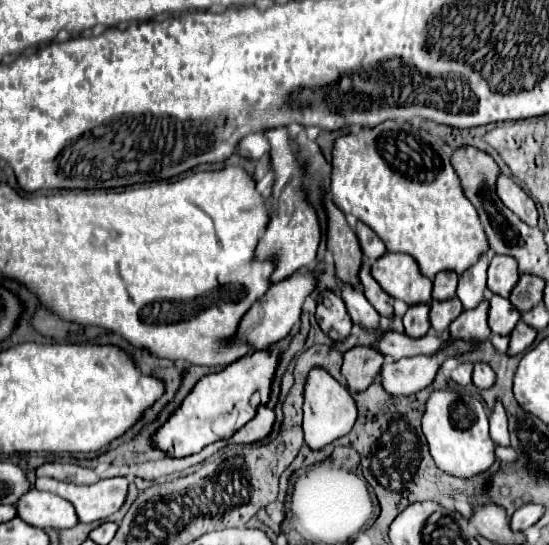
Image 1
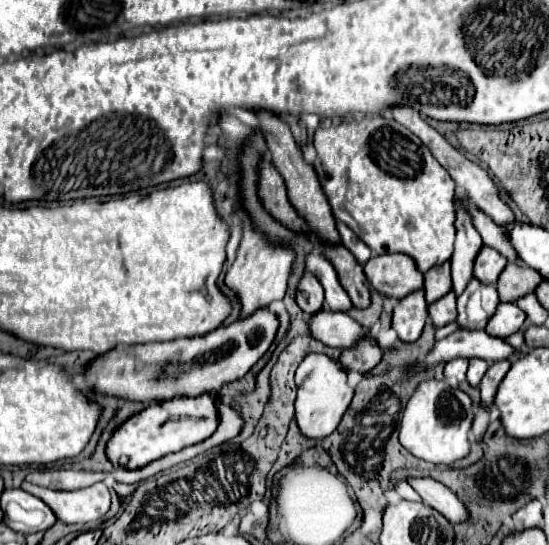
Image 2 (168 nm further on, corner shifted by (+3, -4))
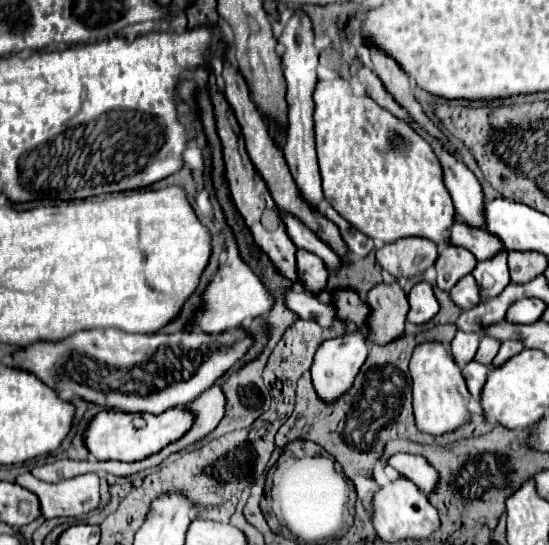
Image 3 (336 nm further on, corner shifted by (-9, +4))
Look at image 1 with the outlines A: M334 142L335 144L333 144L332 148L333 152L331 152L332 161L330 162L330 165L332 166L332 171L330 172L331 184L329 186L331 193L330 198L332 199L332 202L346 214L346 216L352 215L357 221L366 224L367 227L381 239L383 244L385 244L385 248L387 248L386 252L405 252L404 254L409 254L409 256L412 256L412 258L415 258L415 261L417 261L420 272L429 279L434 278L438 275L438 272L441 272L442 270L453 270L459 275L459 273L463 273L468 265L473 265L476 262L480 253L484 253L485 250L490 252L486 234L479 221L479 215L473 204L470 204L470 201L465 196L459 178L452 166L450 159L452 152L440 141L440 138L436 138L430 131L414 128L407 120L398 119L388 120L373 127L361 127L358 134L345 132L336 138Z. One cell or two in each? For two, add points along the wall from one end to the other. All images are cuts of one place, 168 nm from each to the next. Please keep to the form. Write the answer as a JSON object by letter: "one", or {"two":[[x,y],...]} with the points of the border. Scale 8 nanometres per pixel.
{"A":"one"}

